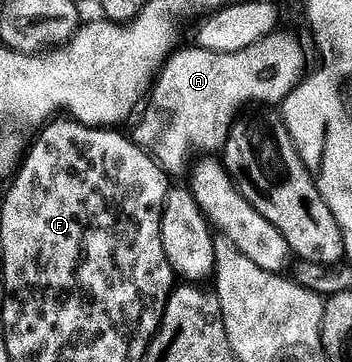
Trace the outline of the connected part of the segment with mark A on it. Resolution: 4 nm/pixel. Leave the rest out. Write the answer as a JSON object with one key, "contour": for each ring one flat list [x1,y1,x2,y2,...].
{"contour":[[275,31,269,33,266,37,261,37,258,42,252,47,244,47,244,51,236,51,235,53,213,53,207,49,201,47,193,47,194,49,181,49,177,48,174,52,171,52,170,56,167,57,167,61,162,67,161,72,155,78,153,88,147,96,144,103,140,118,142,121,138,122,133,131,130,131,131,140,134,140,138,146,140,146,146,153,148,153,163,169,166,170,167,174,172,177,184,172,187,172,190,162,188,163,188,157,194,153,202,153,198,155,218,155,221,154,227,145,227,139,230,138,230,127,232,122,243,112,242,109,245,105,262,105,258,107,278,107,285,102,286,98,289,97,290,92,295,89,296,86,304,79,303,74,300,72,294,73,294,52,297,51,298,45,294,42,294,37,290,33,282,33,283,31]]}

